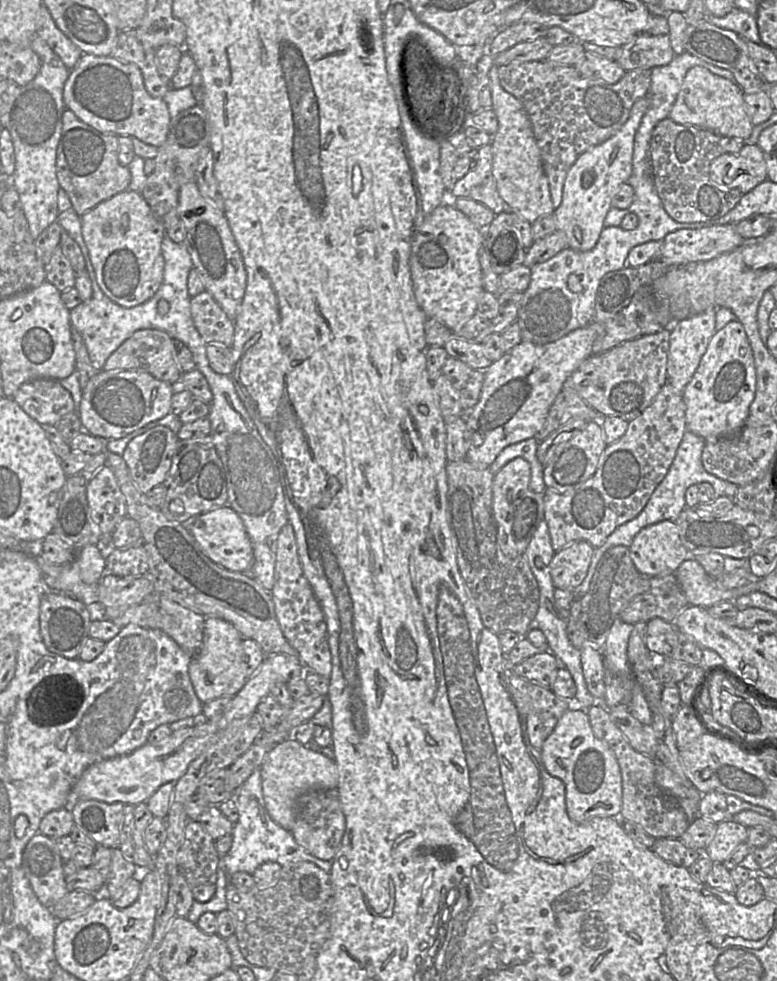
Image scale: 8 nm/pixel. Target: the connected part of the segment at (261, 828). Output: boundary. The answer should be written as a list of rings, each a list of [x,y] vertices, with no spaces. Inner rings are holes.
[[[255,770],[232,794],[231,800],[237,809],[238,820],[231,832],[233,839],[230,850],[220,859],[216,891],[207,902],[194,902],[186,918],[196,923],[206,912],[218,914],[227,910],[227,880],[237,872],[253,874],[262,864],[276,862],[282,867],[298,862],[309,861],[314,863],[314,857],[301,847],[289,830],[278,825],[268,814],[262,792],[262,782],[259,770]]]

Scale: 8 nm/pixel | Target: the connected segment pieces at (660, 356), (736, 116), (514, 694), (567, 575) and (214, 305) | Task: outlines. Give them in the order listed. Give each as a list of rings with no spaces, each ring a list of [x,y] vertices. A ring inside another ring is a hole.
[[[662,329],[626,341],[601,354],[593,354],[566,379],[563,389],[575,392],[600,415],[619,417],[629,422],[638,417],[653,402],[667,382],[669,338],[669,329]]]
[[[696,66],[687,71],[668,117],[678,124],[692,125],[718,135],[746,140],[753,130],[748,116],[744,93],[727,79]]]
[[[512,673],[506,674],[504,680],[530,746],[541,749],[559,719],[570,709],[570,699],[560,698],[549,687]]]
[[[575,541],[557,551],[550,562],[555,588],[574,590],[586,578],[595,548],[588,542]]]
[[[208,292],[191,297],[191,316],[196,329],[207,344],[231,346],[235,326],[233,319]]]

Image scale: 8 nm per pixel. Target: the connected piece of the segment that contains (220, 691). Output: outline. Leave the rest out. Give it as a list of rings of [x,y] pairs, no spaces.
[[[206,617],[202,647],[189,665],[190,680],[203,704],[220,697],[233,697],[247,682],[247,665],[242,646],[244,639],[247,638],[229,622],[217,617]]]

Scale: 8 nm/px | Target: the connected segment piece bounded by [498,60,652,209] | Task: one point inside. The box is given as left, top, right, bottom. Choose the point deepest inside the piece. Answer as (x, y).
(569, 114)

